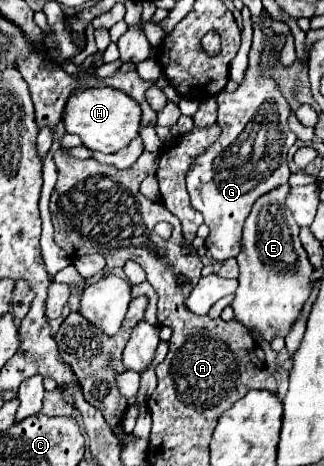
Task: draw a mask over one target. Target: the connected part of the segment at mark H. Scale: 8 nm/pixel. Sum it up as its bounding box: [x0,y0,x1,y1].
[63,87,141,153]

